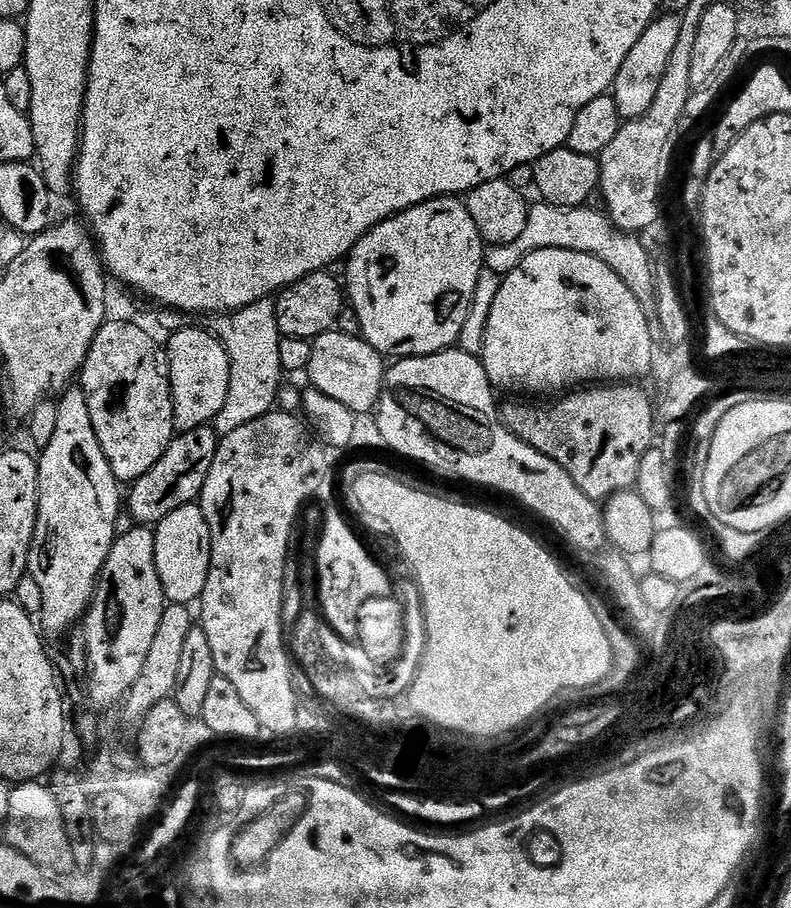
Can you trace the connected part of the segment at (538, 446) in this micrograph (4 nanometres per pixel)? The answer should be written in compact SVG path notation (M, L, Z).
M616 382L611 386L588 386L583 390L572 390L567 394L561 395L553 404L540 404L544 402L532 402L536 404L527 404L527 399L524 398L508 398L508 401L499 405L500 418L514 435L520 440L525 440L527 444L534 450L538 450L542 454L546 454L554 462L558 462L570 474L570 478L574 478L574 482L578 482L578 486L586 493L589 498L597 502L607 501L609 496L616 492L629 491L637 483L640 474L640 467L642 466L643 456L649 448L653 447L654 440L652 440L652 431L657 430L658 424L654 419L654 404L653 401L648 401L646 393L632 382Z

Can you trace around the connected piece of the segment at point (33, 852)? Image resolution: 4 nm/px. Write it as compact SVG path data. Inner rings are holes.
M36 778L25 780L28 780L25 784L17 783L10 794L7 843L53 874L71 873L77 867L77 862L74 850L70 850L70 838L62 822L62 810L58 810L58 798L47 783L39 784Z

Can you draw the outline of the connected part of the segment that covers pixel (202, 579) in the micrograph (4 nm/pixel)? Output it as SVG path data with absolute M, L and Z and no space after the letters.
M199 503L178 506L160 523L155 525L156 565L158 578L164 587L164 595L172 602L193 602L205 595L206 578L210 574L212 531L206 514Z

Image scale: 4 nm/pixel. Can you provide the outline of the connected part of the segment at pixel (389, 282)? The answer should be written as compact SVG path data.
M438 196L435 200L415 204L413 208L408 208L371 228L347 255L349 272L346 277L346 296L350 301L350 306L358 314L358 322L362 322L360 336L367 340L368 345L375 348L377 352L381 354L393 352L393 357L396 358L429 356L435 352L449 351L459 341L463 323L466 322L467 315L470 314L471 303L474 302L475 287L478 286L479 272L485 268L485 247L484 239L478 234L478 226L474 226L474 218L470 218L467 203L455 196Z

